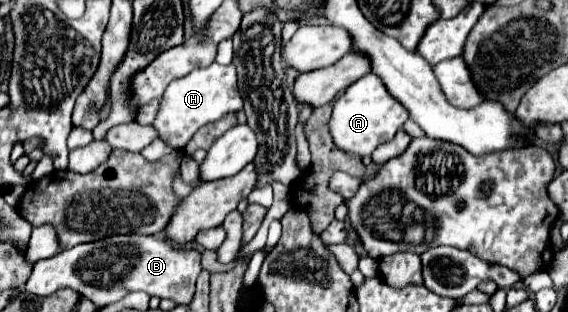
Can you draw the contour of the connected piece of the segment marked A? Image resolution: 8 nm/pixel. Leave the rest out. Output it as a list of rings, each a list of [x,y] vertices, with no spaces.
[[[368,74],[356,80],[352,86],[348,86],[342,98],[334,104],[334,112],[330,118],[330,134],[338,148],[358,156],[370,156],[376,146],[394,138],[398,128],[402,128],[406,120],[406,108],[396,98],[392,98],[380,76]]]

